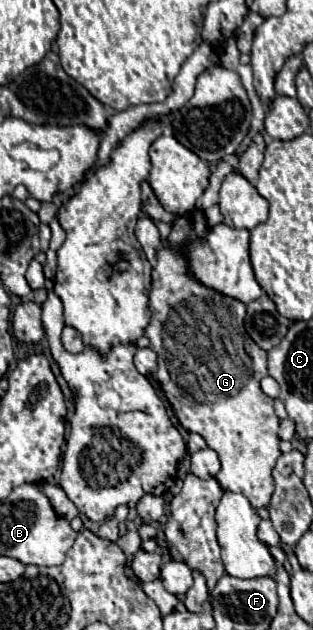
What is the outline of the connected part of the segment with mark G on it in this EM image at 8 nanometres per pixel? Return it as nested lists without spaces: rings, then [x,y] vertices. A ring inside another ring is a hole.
[[[163,245],[161,251],[157,253],[157,265],[151,271],[149,311],[151,309],[155,313],[155,317],[151,317],[153,325],[159,329],[163,339],[163,355],[161,349],[157,353],[159,357],[157,379],[167,399],[171,401],[179,423],[187,431],[199,433],[207,441],[207,447],[217,451],[221,459],[221,471],[217,473],[217,479],[221,481],[223,489],[245,495],[253,507],[267,507],[269,497],[273,493],[271,469],[277,457],[281,455],[279,437],[277,437],[279,417],[273,411],[273,399],[267,397],[259,387],[259,381],[267,375],[267,353],[259,349],[255,341],[245,333],[243,327],[245,305],[231,297],[225,297],[225,305],[223,305],[223,295],[195,281],[187,273],[185,257],[173,245]],[[169,307],[177,311],[187,331],[175,331],[175,325],[167,325]]]

